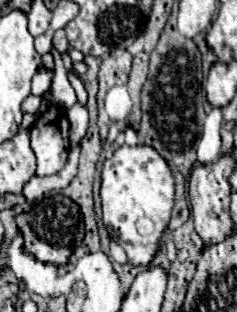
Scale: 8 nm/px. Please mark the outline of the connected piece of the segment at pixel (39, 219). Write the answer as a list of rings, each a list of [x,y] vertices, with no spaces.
[[[56,194],[42,202],[36,202],[30,212],[22,212],[16,218],[16,224],[24,236],[24,248],[40,262],[50,262],[56,266],[68,264],[68,258],[76,244],[84,240],[84,222],[80,216],[80,208],[70,198]]]

